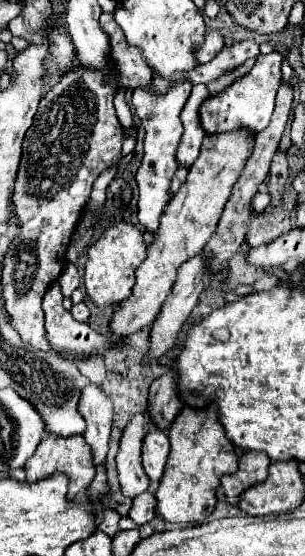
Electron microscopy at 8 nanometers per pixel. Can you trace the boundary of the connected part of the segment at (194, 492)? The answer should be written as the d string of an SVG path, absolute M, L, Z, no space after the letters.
M182 408L170 426L170 454L160 480L160 488L154 494L158 504L156 512L168 522L202 522L216 504L216 490L224 474L232 474L238 468L238 456L226 440L224 428L218 420L218 408Z

